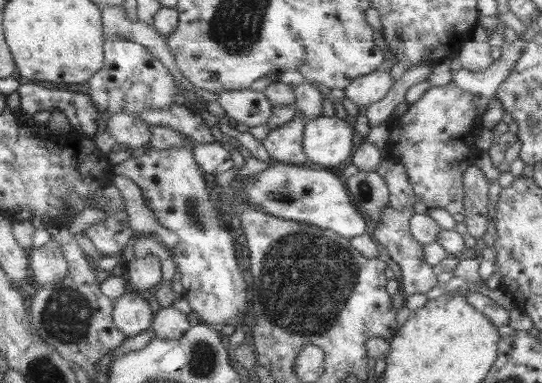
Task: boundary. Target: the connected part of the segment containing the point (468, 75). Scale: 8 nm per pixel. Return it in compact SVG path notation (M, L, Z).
M521 36L510 44L502 43L499 58L493 60L484 70L460 69L451 73L451 81L472 96L474 109L478 115L482 114L490 100L495 98L499 84L509 75L519 54L525 49L525 42L520 38Z

